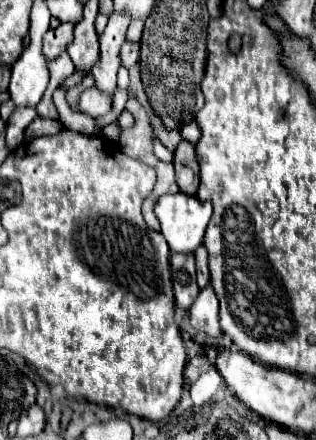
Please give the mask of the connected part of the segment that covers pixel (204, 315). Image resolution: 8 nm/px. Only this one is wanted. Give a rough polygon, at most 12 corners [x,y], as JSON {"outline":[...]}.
{"outline":[[210,283],[190,307],[190,325],[222,335],[218,299]]}

